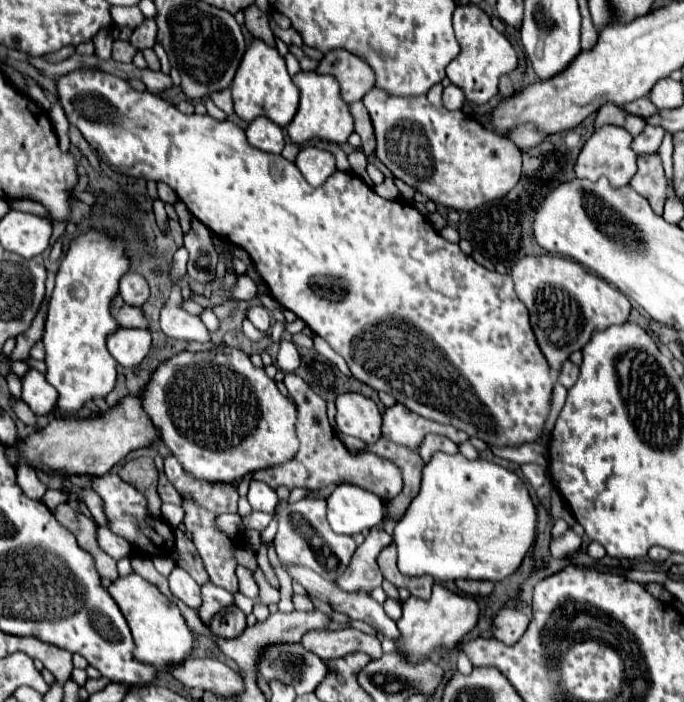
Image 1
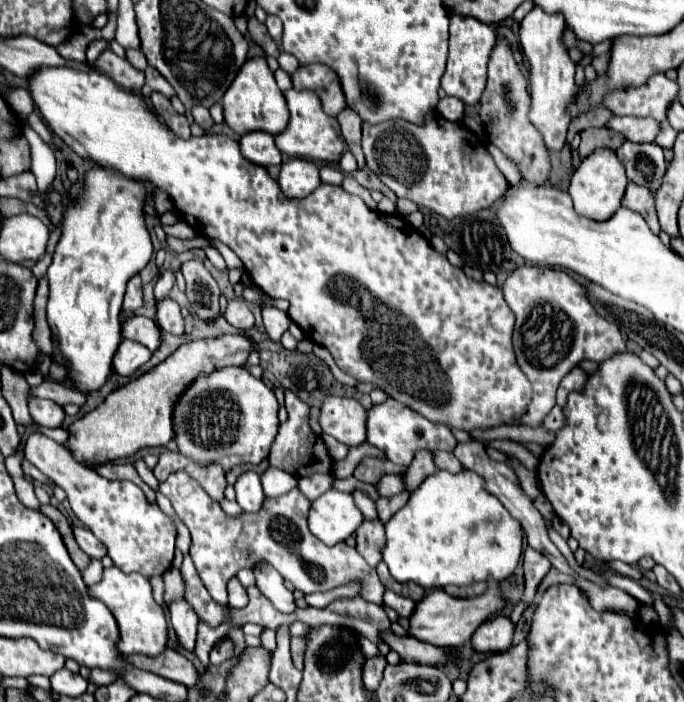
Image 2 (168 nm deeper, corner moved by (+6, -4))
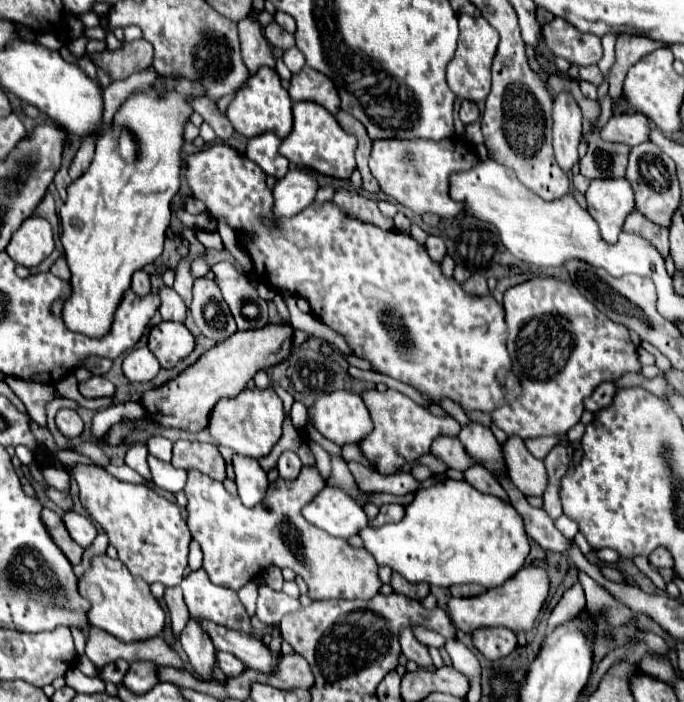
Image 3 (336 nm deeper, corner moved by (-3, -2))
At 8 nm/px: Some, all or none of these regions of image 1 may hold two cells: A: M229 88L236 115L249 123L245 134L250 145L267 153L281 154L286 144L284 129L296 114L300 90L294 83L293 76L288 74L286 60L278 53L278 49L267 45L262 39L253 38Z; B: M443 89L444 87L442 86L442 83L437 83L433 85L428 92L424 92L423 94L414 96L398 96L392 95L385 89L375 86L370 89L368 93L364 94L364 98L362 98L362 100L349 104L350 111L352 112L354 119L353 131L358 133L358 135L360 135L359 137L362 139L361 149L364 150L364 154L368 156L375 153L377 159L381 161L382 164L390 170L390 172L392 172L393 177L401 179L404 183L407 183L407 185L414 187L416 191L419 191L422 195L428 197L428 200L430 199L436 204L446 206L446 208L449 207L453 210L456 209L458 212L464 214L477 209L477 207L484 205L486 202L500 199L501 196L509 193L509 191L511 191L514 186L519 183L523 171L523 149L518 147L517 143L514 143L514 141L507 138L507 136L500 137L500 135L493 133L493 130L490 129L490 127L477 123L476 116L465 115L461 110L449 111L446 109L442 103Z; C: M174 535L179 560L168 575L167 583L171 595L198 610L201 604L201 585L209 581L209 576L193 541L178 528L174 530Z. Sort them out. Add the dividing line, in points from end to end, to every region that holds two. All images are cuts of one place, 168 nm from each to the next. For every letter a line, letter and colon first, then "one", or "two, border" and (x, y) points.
A: two, border (249, 124), (257, 116), (262, 115), (267, 116), (283, 129)
B: two, border (362, 100), (373, 126), (375, 152)
C: two, border (176, 566), (181, 566), (200, 585)

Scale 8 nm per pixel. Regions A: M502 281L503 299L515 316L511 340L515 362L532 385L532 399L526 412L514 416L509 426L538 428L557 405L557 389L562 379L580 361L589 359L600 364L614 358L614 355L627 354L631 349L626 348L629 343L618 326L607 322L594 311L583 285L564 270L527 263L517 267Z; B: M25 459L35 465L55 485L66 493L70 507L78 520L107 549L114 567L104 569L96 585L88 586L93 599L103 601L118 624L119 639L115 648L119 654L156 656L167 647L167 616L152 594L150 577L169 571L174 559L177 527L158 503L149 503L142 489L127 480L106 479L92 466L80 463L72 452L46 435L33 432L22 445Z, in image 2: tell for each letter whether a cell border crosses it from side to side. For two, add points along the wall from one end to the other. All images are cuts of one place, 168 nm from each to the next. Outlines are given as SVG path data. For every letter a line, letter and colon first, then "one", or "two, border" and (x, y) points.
A: one
B: two, border (114, 566), (126, 573), (138, 572), (148, 579)

